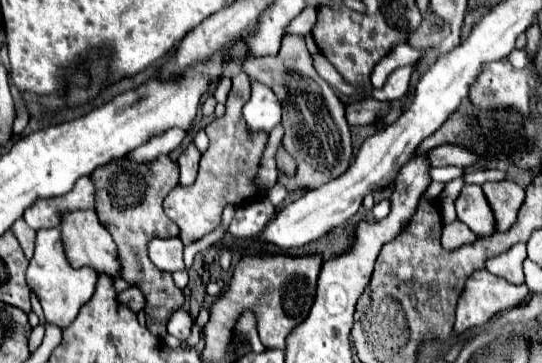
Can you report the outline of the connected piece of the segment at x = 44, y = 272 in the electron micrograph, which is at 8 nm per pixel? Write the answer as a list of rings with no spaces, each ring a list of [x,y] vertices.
[[[59,229],[37,231],[35,255],[31,257],[29,269],[27,269],[27,283],[37,293],[45,319],[59,327],[69,327],[75,321],[79,309],[91,299],[91,295],[95,291],[97,271],[93,271],[89,267],[81,267],[81,269],[71,267],[67,255],[65,255],[65,243],[63,243]]]

